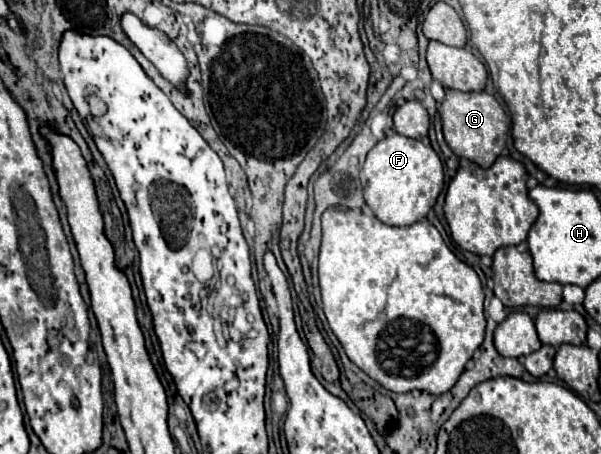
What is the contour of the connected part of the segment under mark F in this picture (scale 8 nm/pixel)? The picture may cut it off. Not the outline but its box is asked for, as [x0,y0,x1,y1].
[361,132,443,226]

